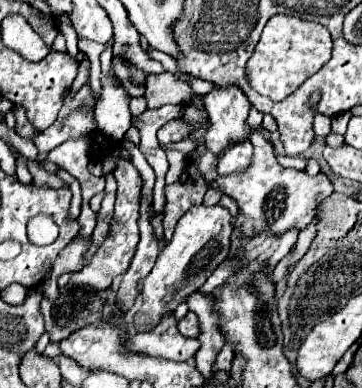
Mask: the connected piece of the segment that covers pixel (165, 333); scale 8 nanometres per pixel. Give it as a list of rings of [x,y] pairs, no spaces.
[[[165,314],[159,324],[149,332],[137,332],[125,340],[125,346],[143,356],[165,358],[175,362],[185,362],[195,356],[199,342],[195,338],[185,338],[175,326],[175,314]]]

